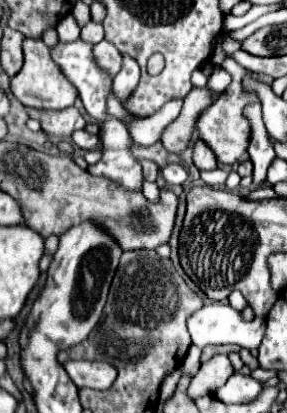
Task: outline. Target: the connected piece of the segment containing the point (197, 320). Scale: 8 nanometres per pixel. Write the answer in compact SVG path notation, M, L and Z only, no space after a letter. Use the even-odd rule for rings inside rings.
M209 303L189 317L187 327L193 345L199 349L221 343L257 349L265 333L265 319L255 317L253 321L245 321L229 303Z

